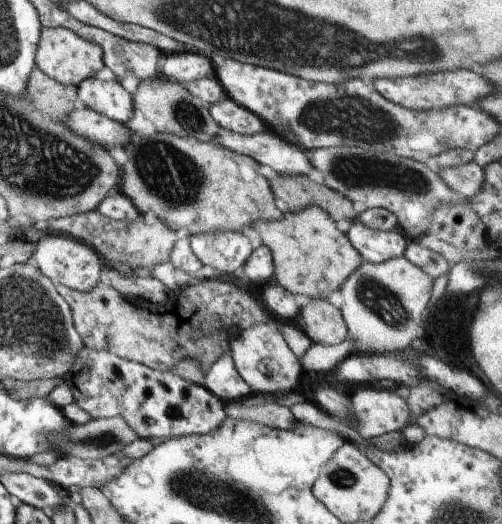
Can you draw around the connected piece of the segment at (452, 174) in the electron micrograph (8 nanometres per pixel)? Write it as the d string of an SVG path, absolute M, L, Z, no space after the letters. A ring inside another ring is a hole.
M474 163L442 169L437 174L449 186L449 189L467 200L481 189L484 180L484 173Z

